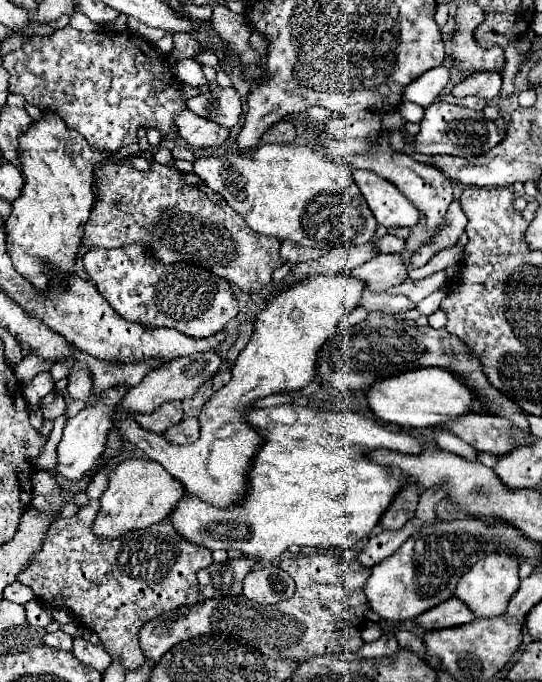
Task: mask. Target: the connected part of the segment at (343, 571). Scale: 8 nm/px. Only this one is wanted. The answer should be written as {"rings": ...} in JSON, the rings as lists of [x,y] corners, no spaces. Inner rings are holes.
{"rings":[[[319,550],[309,556],[289,556],[281,562],[281,568],[295,580],[297,586],[289,600],[263,606],[239,594],[203,600],[193,606],[173,610],[169,616],[165,614],[161,618],[153,618],[145,628],[141,626],[139,634],[139,646],[145,658],[159,662],[161,656],[181,640],[209,632],[235,634],[273,660],[293,658],[301,664],[313,656],[357,650],[363,644],[361,626],[365,610],[369,608],[363,586],[371,574],[371,568],[357,560],[345,562],[339,550]]]}

